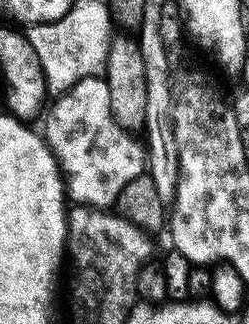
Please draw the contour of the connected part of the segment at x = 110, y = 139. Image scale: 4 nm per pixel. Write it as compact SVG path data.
M101 76L80 79L66 93L57 98L54 106L49 106L46 117L44 140L54 154L59 170L64 178L64 189L69 200L75 205L90 205L94 209L109 210L117 202L120 191L132 179L143 176L142 149L138 146L139 138L128 133L112 115L112 103L108 99L108 83Z

